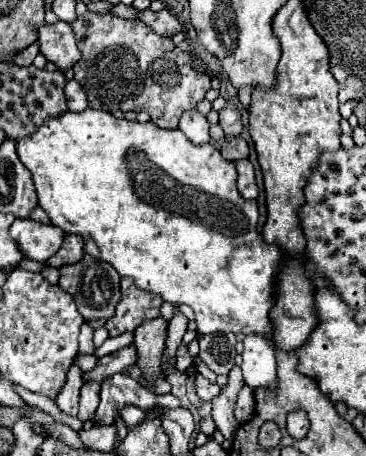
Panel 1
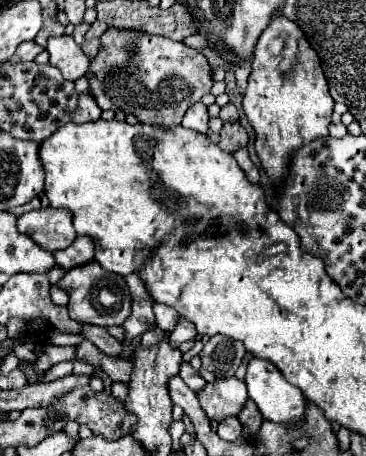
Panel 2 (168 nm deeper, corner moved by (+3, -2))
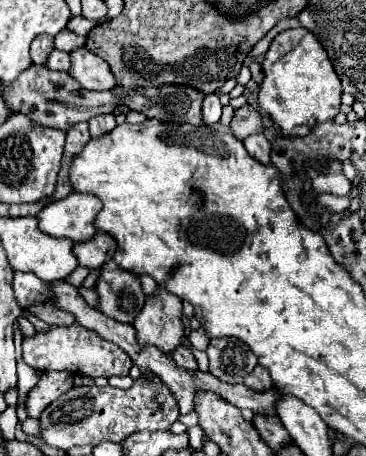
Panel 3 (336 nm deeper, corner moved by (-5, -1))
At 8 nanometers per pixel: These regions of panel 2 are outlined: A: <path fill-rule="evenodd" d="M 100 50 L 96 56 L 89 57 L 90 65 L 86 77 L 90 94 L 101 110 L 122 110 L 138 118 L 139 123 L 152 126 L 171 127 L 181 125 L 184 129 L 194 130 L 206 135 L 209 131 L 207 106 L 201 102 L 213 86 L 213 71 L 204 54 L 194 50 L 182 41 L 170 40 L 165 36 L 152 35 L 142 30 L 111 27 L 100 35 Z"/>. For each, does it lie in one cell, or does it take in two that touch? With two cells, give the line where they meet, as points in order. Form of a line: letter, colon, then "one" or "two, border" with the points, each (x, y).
A: two, border (200, 101), (193, 104), (183, 114), (180, 119), (181, 124)

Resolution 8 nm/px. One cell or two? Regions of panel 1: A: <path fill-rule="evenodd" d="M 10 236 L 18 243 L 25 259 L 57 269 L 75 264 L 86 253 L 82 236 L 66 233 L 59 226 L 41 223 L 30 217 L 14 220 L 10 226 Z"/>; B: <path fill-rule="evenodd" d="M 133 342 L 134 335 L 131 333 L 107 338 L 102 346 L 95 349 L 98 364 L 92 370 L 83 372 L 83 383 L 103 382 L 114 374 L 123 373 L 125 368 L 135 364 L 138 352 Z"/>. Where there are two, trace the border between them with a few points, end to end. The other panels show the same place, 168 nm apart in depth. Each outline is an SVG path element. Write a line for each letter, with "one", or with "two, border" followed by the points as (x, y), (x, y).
A: two, border (66, 233), (63, 236), (62, 243), (45, 263)
B: two, border (132, 344), (115, 350), (98, 357)

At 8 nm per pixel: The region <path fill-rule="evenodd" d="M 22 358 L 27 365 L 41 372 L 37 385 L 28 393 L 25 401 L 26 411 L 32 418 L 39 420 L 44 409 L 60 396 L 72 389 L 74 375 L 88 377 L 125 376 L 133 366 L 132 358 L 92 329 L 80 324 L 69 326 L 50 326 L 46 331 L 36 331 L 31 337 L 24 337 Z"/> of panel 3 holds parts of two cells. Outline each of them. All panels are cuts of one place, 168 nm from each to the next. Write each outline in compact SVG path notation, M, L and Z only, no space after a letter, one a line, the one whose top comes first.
M80 324L50 326L46 331L36 331L31 337L24 337L22 358L27 365L39 372L69 372L88 377L125 376L133 366L132 358L92 329Z
M41 372L37 385L28 393L25 401L26 411L39 420L44 409L60 396L72 389L74 375L69 372Z

